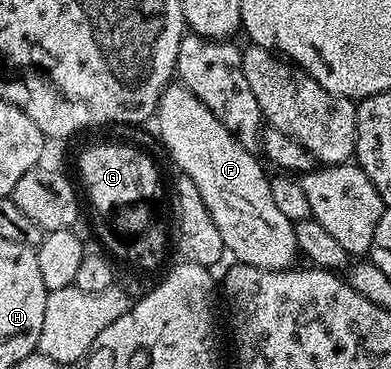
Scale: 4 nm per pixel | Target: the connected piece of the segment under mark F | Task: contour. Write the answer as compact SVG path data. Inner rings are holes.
M180 84L165 87L157 105L156 121L161 121L161 142L169 149L173 162L180 173L188 176L199 188L199 196L203 196L203 204L207 204L207 212L211 212L211 220L215 220L215 228L219 228L219 236L223 236L223 244L230 255L234 254L237 262L245 262L255 268L264 270L288 270L294 265L293 258L298 257L293 222L279 212L279 207L271 197L269 187L270 175L265 174L266 167L262 159L245 145L217 119L215 112Z

